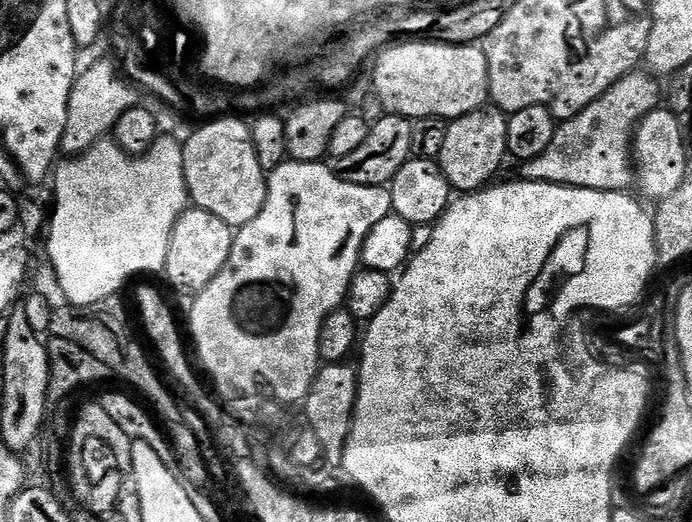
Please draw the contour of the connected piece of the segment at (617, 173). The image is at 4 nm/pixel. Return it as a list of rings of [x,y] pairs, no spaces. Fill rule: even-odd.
[[[640,71],[626,73],[610,86],[610,90],[606,90],[606,94],[590,102],[586,110],[563,121],[557,127],[554,142],[550,142],[546,154],[523,161],[523,179],[599,192],[628,192],[634,184],[636,130],[651,112],[661,107],[660,84],[656,81],[659,79],[647,71]]]

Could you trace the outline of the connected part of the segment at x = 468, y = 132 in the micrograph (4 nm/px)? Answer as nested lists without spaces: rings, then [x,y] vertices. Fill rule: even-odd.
[[[495,106],[479,108],[465,116],[451,121],[446,130],[446,143],[442,145],[439,158],[440,169],[443,170],[448,184],[457,193],[475,194],[491,185],[509,159],[506,146],[506,126],[508,116]],[[496,176],[496,177],[495,177]]]

